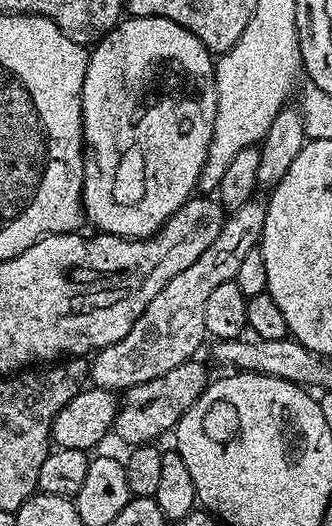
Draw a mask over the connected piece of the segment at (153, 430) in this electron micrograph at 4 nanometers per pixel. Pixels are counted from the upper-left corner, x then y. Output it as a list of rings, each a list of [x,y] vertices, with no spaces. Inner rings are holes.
[[[197,361],[183,362],[153,380],[135,384],[120,395],[112,433],[118,434],[126,442],[126,447],[143,446],[157,440],[160,434],[165,434],[168,430],[170,433],[178,420],[191,408],[191,404],[199,400],[201,393],[209,387],[211,375],[208,368]]]

